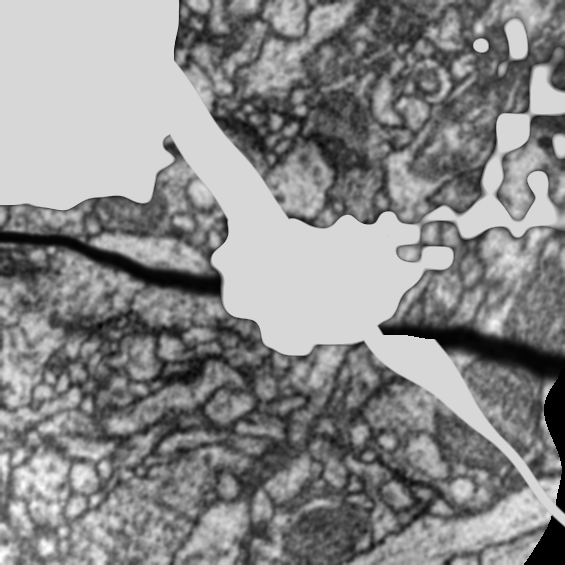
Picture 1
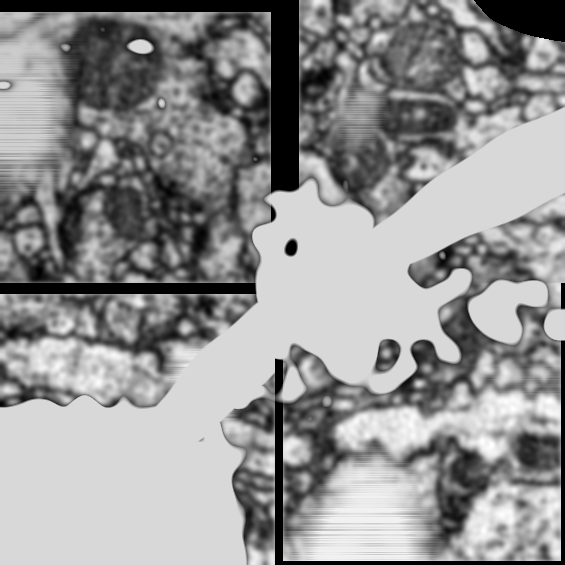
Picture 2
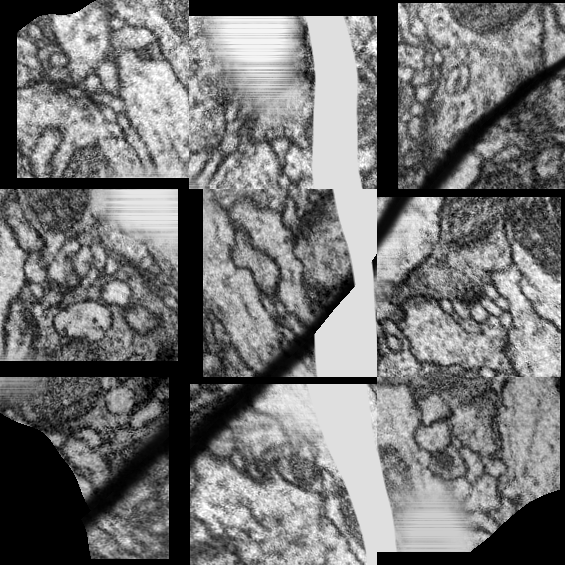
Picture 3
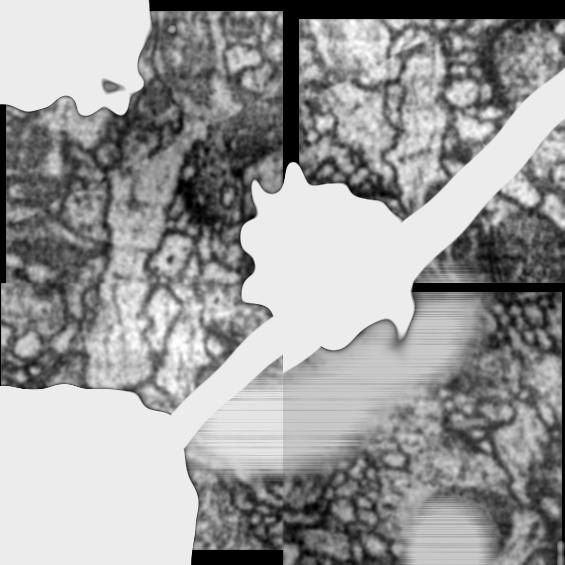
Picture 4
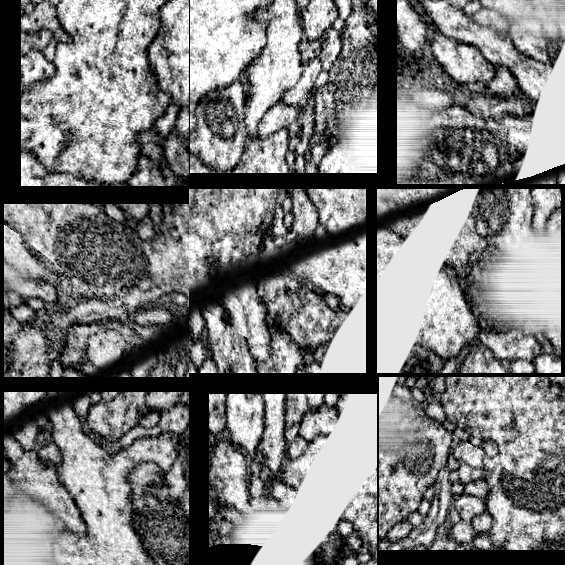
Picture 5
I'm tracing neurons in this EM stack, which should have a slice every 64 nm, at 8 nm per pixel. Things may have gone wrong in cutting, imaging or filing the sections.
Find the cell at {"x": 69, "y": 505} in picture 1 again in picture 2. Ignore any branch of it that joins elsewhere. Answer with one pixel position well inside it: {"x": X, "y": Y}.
{"x": 29, "y": 214}

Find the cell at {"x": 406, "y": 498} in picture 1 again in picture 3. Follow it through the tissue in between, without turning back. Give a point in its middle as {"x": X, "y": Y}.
{"x": 81, "y": 263}

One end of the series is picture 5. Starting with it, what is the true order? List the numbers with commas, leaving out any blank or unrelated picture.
5, 2, 3, 4, 1

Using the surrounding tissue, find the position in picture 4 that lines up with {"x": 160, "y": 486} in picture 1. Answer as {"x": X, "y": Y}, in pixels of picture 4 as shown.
{"x": 217, "y": 507}

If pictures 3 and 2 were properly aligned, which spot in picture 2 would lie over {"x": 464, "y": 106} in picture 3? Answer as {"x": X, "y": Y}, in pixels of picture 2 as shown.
{"x": 186, "y": 150}

